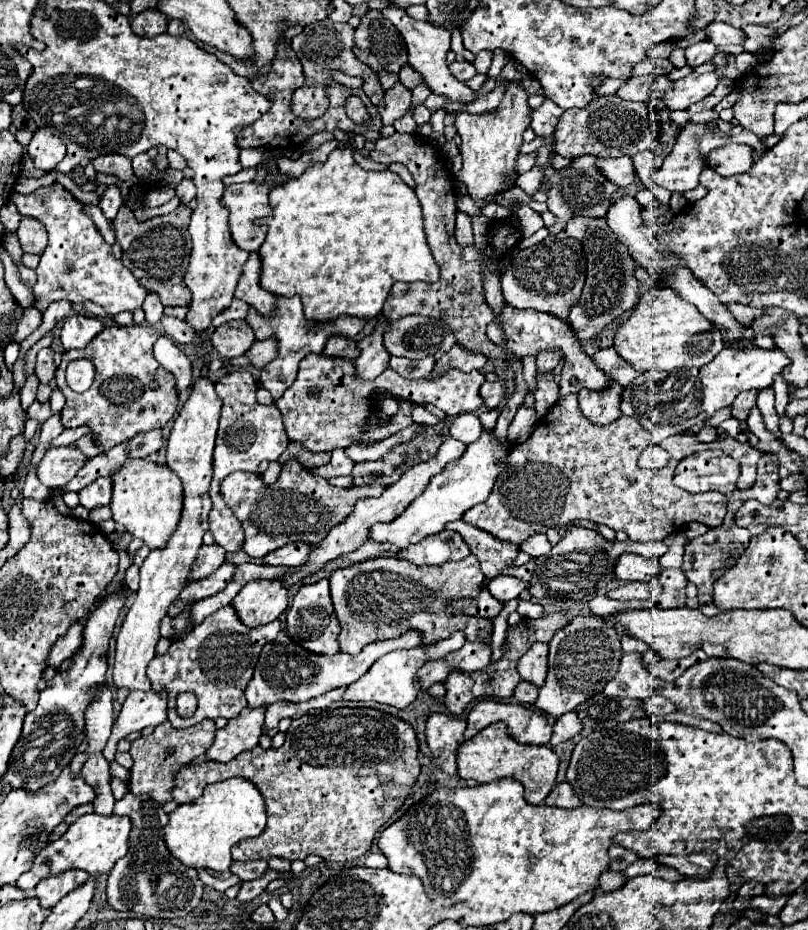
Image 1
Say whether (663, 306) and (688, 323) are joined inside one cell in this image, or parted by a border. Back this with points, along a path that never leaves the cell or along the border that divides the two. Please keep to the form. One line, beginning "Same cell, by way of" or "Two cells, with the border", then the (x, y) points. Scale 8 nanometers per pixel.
Same cell, by way of (675, 321)

